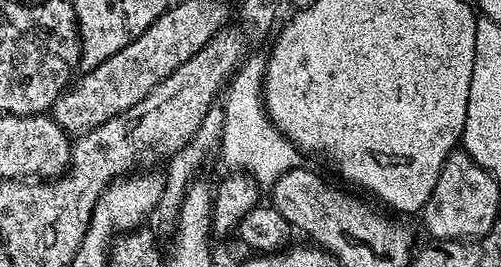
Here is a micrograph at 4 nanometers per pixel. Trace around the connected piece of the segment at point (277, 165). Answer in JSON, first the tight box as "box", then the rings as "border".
{"box":[217,54,301,186],"border":[[[251,54],[236,68],[234,76],[230,77],[221,100],[225,126],[217,149],[217,156],[228,164],[228,169],[244,172],[260,186],[273,185],[283,174],[300,167],[301,164],[298,151],[275,152],[275,144],[282,145],[284,138],[275,129],[275,124],[268,119],[267,107],[263,105],[263,79],[266,69],[267,56]]]}

